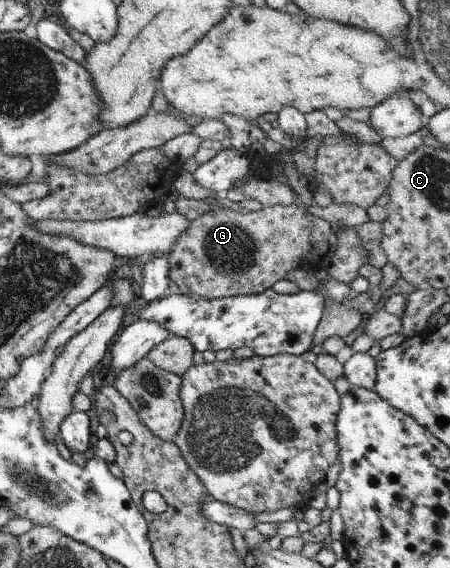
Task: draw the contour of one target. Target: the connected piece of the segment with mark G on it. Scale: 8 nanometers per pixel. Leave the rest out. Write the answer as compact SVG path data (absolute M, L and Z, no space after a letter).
M269 206L258 211L241 214L227 207L211 209L200 218L190 221L190 226L176 238L172 250L167 254L168 278L176 284L182 296L199 296L205 299L255 295L264 292L292 268L304 271L327 269L336 238L328 221L308 214L300 206Z

